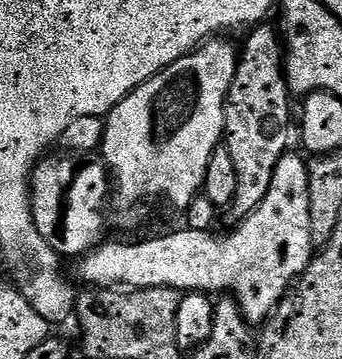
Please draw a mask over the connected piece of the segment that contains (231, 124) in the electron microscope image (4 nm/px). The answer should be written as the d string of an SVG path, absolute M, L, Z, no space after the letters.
M260 24L247 31L248 39L244 42L244 50L239 51L234 84L230 84L228 98L224 102L224 137L222 145L230 152L234 160L234 169L238 175L238 192L234 196L230 213L236 220L243 220L253 214L266 200L266 192L270 192L270 180L274 180L274 168L278 168L278 160L289 153L288 137L294 134L294 110L292 114L293 95L284 78L284 44L282 35L275 25Z

